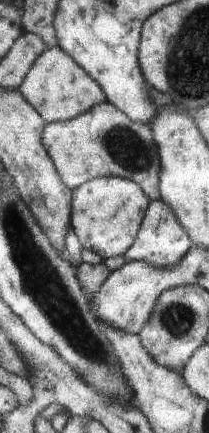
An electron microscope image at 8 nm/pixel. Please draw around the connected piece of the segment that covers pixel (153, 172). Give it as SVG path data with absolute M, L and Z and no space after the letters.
M111 102L100 103L76 118L46 125L42 139L64 184L74 191L92 179L119 176L136 181L150 200L161 199L162 161L152 127L134 122Z

